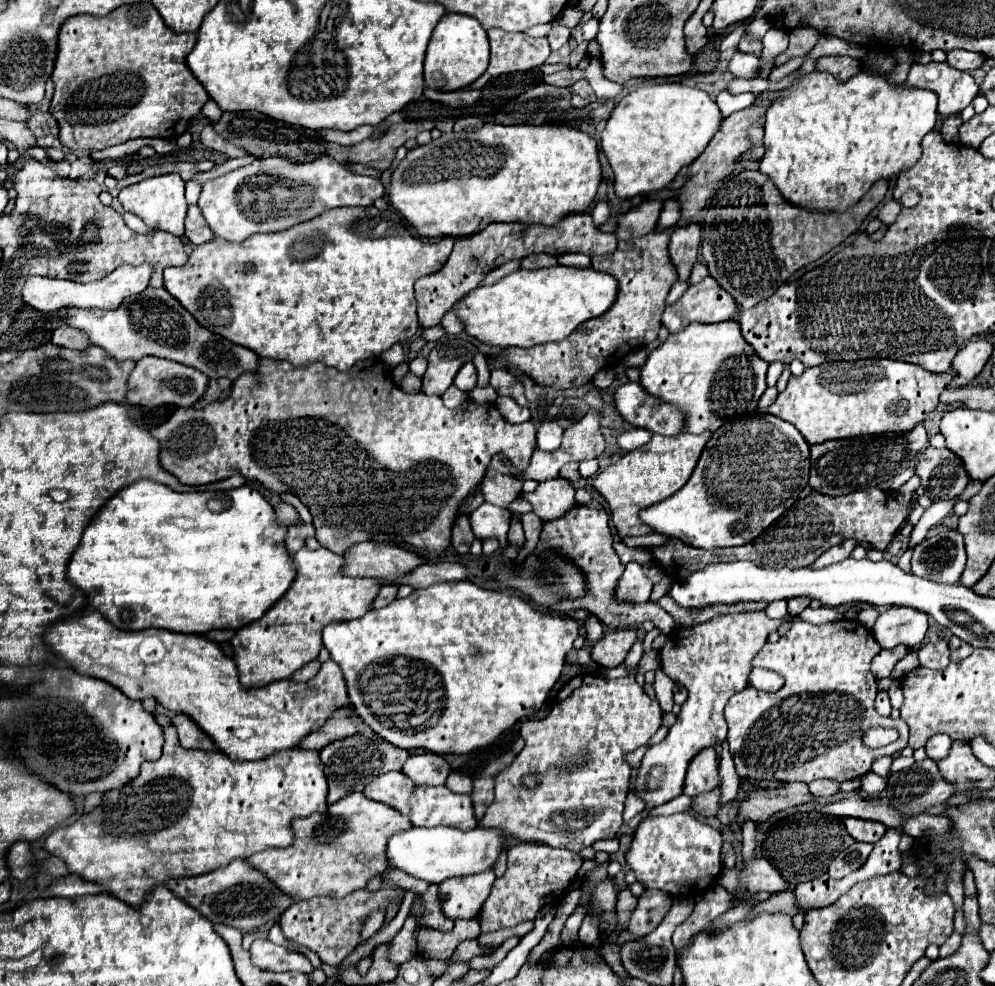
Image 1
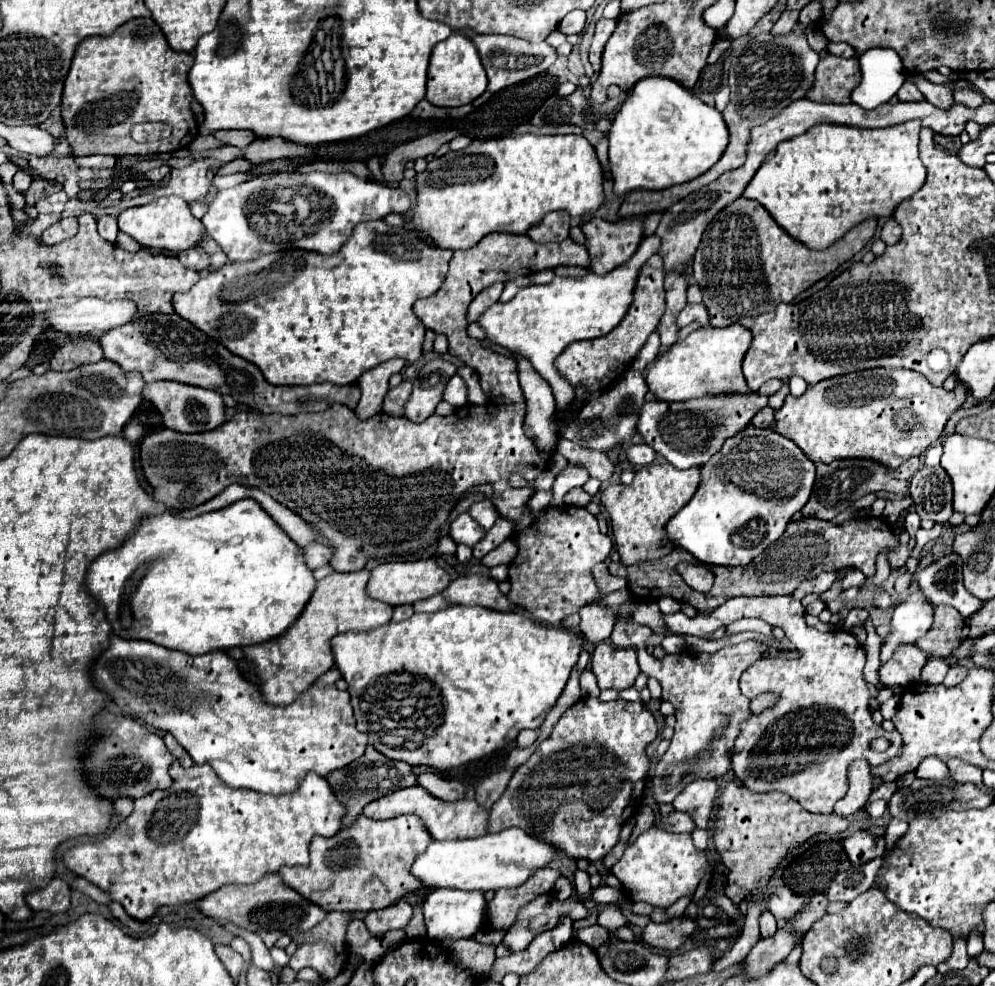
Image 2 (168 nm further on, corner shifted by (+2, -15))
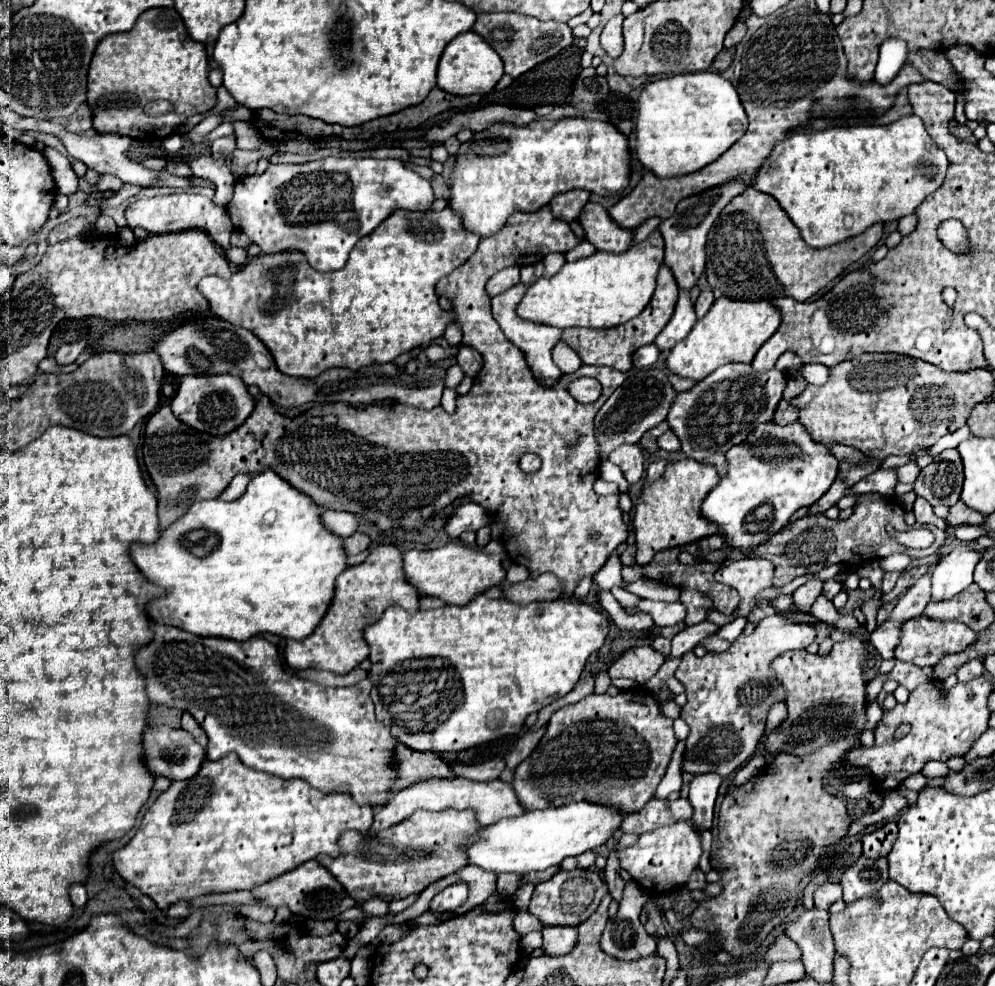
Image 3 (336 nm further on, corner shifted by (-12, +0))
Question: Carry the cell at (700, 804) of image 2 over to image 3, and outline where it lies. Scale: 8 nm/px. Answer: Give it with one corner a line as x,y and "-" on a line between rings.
714,772
694,776
694,780
690,782
688,800
694,808
692,820
696,820
698,830
708,830
712,826
714,802
716,802
720,784
722,784
722,776
716,776

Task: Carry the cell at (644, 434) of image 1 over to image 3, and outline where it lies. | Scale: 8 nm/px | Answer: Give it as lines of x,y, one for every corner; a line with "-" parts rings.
668,430
658,438
658,446
666,452
676,452
680,448
680,440
676,438
676,434
672,430

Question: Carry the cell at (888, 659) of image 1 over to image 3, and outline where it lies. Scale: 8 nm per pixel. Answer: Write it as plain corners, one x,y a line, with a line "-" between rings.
924,614
910,618
904,626
902,626
902,638
900,644
894,650
894,656
902,662
910,662
916,666
936,666
936,662
952,652
962,652
966,646
976,642
976,632
970,630
966,624
960,622
936,622
926,618

